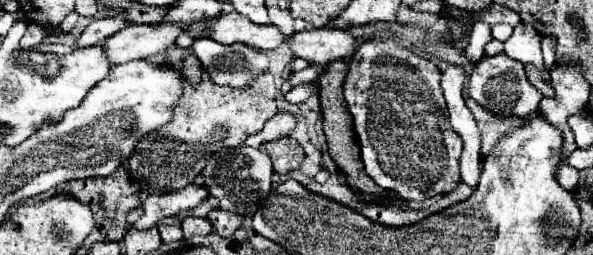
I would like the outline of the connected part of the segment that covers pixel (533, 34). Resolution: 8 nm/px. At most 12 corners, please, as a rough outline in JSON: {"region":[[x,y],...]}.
{"region":[[519,23],[505,41],[505,55],[529,61],[541,75],[542,36],[531,25]]}

